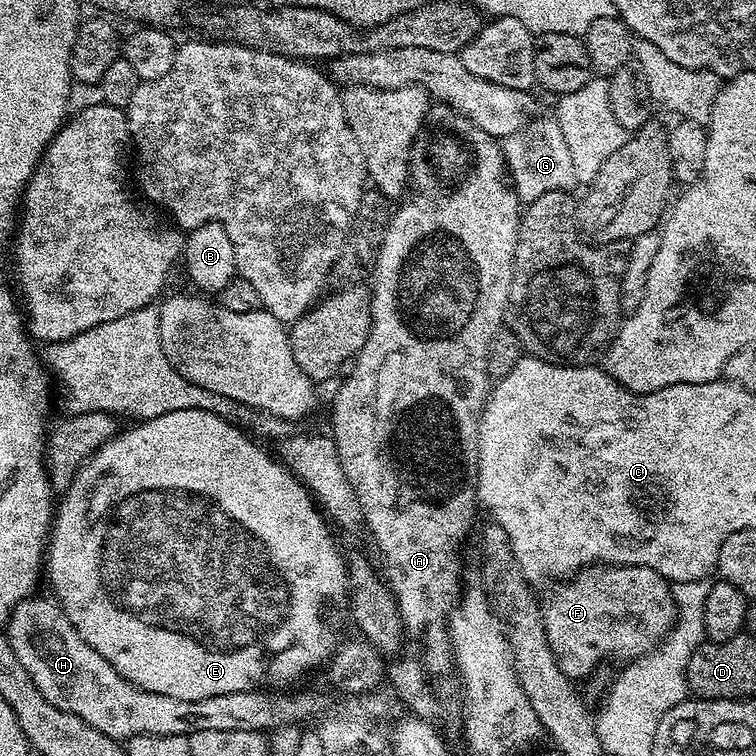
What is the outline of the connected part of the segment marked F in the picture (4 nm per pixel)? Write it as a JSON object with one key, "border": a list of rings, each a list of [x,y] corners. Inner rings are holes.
{"border":[[[589,566],[581,568],[561,584],[564,585],[549,594],[548,601],[543,601],[544,629],[550,642],[550,650],[562,674],[566,674],[573,682],[579,682],[583,676],[590,675],[599,664],[604,664],[607,660],[631,662],[639,656],[648,655],[663,642],[676,621],[672,584],[662,574],[646,566]]]}

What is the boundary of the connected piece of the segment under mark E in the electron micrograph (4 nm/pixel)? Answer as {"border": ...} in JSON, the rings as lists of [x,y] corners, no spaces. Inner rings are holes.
{"border":[[[174,410],[174,414],[162,414],[153,420],[141,420],[132,427],[136,428],[126,429],[125,427],[117,432],[110,442],[104,444],[83,464],[76,477],[73,478],[67,492],[63,493],[61,500],[64,501],[61,504],[59,501],[58,507],[55,509],[50,537],[46,545],[46,578],[47,581],[49,578],[52,582],[52,588],[56,591],[54,593],[55,599],[66,614],[66,618],[70,618],[70,622],[87,644],[94,646],[94,650],[98,650],[98,654],[102,654],[102,658],[106,658],[106,662],[110,662],[116,667],[122,678],[126,678],[133,686],[141,688],[144,692],[166,694],[170,698],[178,698],[179,700],[197,700],[198,698],[214,698],[218,694],[234,694],[235,692],[250,692],[267,688],[276,690],[281,686],[295,685],[292,683],[303,672],[318,667],[320,663],[323,665],[337,647],[336,632],[332,629],[331,622],[324,617],[324,607],[327,606],[328,600],[342,599],[343,601],[348,595],[348,566],[345,557],[343,555],[340,557],[340,548],[336,545],[331,530],[328,529],[328,526],[330,527],[329,521],[326,519],[325,513],[318,507],[312,492],[309,491],[303,480],[300,480],[288,468],[288,465],[277,459],[272,452],[270,454],[266,449],[259,448],[247,436],[249,435],[247,431],[241,430],[237,425],[227,420],[223,420],[221,416],[215,416],[212,412],[206,410]]]}

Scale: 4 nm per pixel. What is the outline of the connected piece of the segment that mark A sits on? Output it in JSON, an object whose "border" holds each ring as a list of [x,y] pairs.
{"border":[[[433,103],[428,109],[428,118],[420,135],[416,137],[410,157],[410,188],[404,205],[391,213],[385,238],[377,254],[376,267],[370,272],[370,295],[372,297],[372,329],[362,346],[359,356],[351,365],[352,373],[340,384],[336,397],[332,400],[332,430],[330,437],[336,444],[342,470],[349,479],[350,486],[358,496],[358,503],[364,515],[366,532],[372,535],[376,548],[384,559],[383,575],[396,597],[397,606],[405,629],[424,632],[424,656],[422,663],[433,677],[451,673],[454,668],[452,644],[448,640],[448,618],[453,608],[460,602],[460,551],[464,539],[472,528],[478,513],[476,499],[476,459],[478,458],[478,434],[480,415],[488,400],[490,379],[488,380],[488,347],[496,336],[500,324],[505,323],[508,310],[508,295],[512,285],[516,235],[520,229],[522,201],[516,195],[512,177],[508,174],[508,163],[504,161],[504,149],[495,136],[486,134],[482,126],[474,126],[458,110],[448,104]]]}

